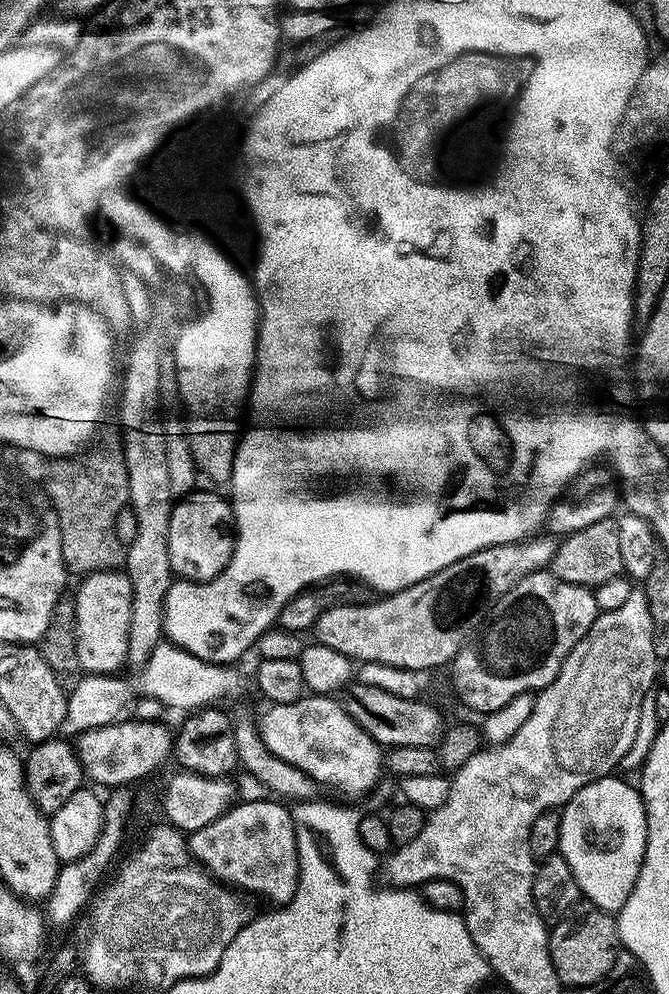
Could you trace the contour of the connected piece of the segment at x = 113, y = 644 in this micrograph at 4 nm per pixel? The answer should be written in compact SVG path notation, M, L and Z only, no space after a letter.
M109 570L107 572L89 572L87 576L83 577L79 581L80 585L76 588L76 597L74 597L74 603L76 606L76 657L80 663L79 671L84 674L90 675L106 675L111 676L119 673L120 667L125 667L128 659L128 630L130 628L131 618L131 582L124 570Z

